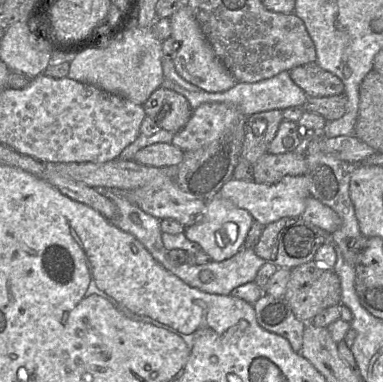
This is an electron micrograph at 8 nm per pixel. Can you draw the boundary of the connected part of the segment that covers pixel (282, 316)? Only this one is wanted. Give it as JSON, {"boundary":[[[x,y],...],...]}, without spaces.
{"boundary":[[[263,293],[253,306],[258,324],[287,339],[292,349],[301,354],[307,323],[297,319],[284,296],[274,297]]]}

